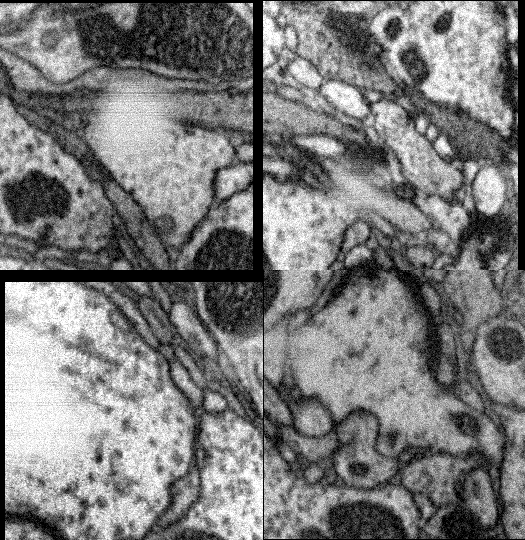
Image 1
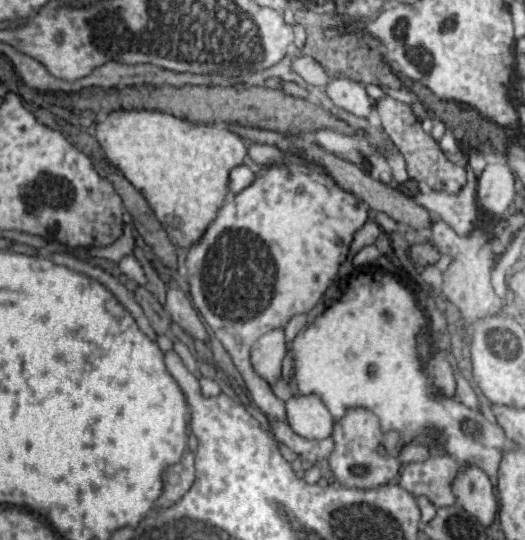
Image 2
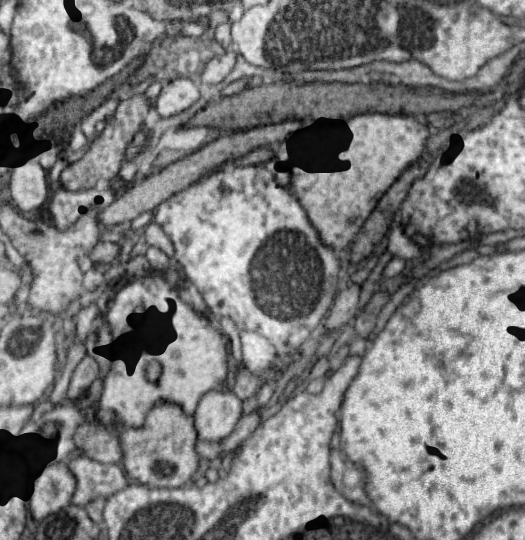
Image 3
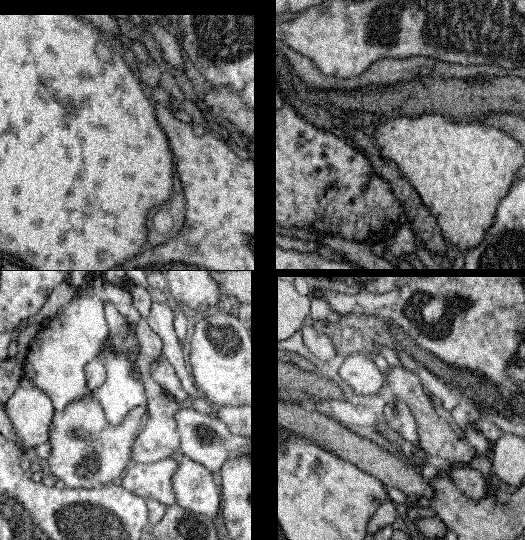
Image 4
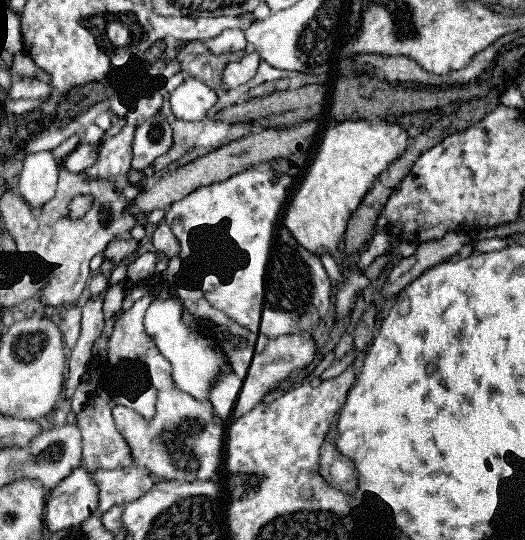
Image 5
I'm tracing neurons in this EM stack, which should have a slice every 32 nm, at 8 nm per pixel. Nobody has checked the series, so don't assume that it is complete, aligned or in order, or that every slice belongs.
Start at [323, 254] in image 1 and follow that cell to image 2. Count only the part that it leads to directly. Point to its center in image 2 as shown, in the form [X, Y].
[271, 252]

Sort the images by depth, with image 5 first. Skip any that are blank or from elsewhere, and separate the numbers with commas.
5, 4, 3, 2, 1

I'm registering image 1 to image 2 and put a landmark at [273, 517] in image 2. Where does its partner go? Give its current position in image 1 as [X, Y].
[274, 515]

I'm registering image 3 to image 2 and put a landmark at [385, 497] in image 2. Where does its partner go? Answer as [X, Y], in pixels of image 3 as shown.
[139, 497]

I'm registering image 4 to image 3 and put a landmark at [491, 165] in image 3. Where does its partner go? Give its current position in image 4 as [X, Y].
[309, 164]

